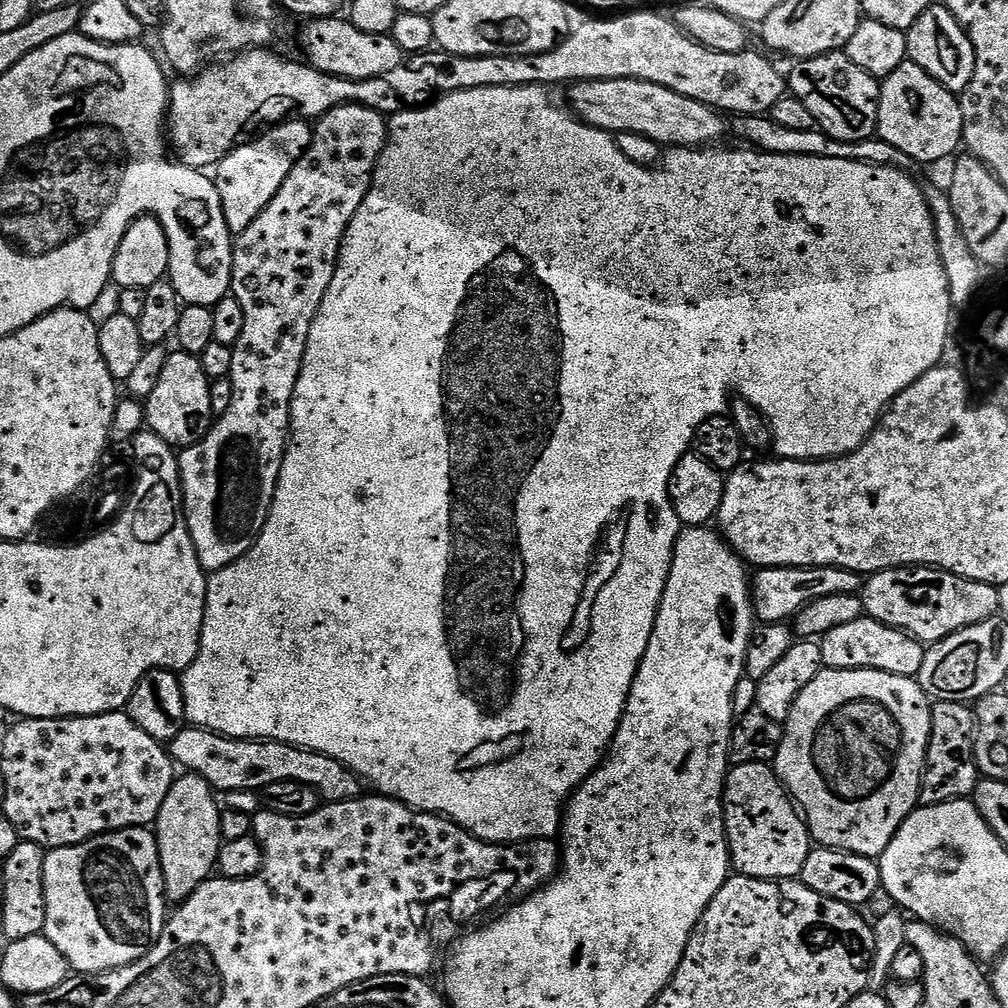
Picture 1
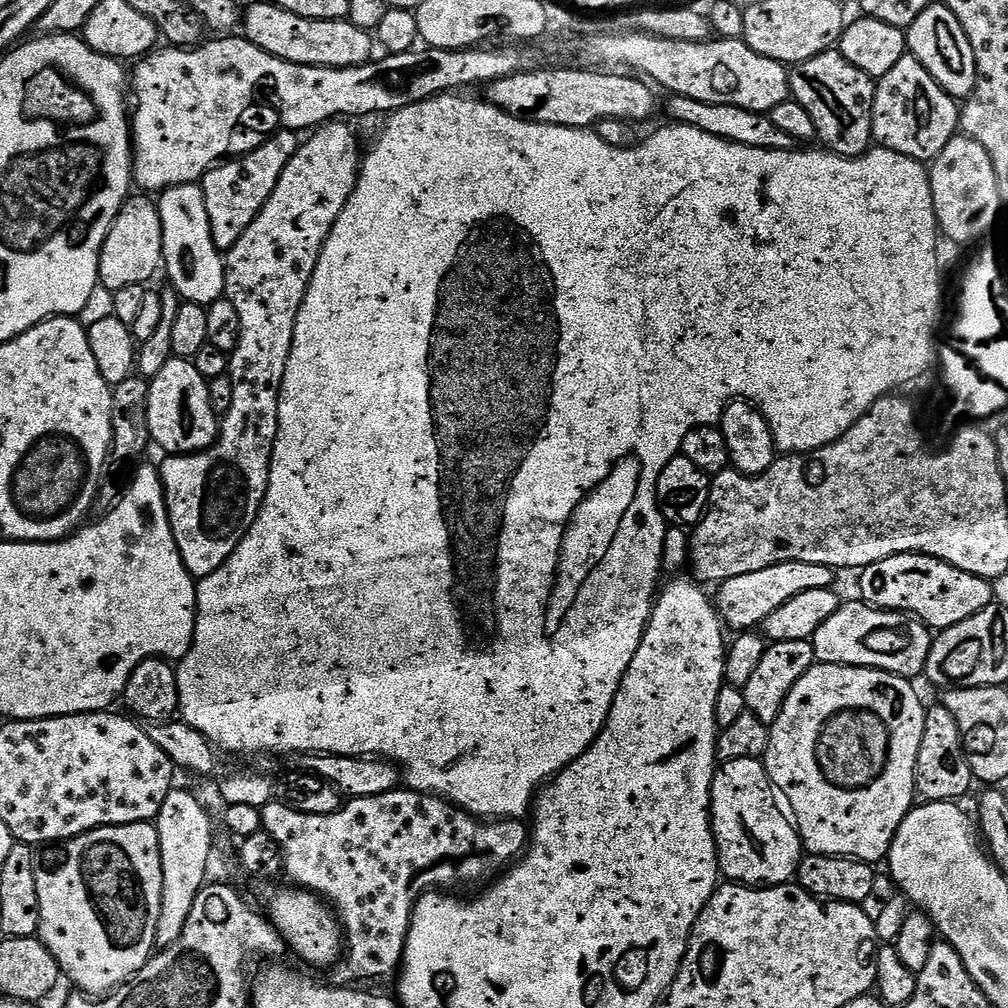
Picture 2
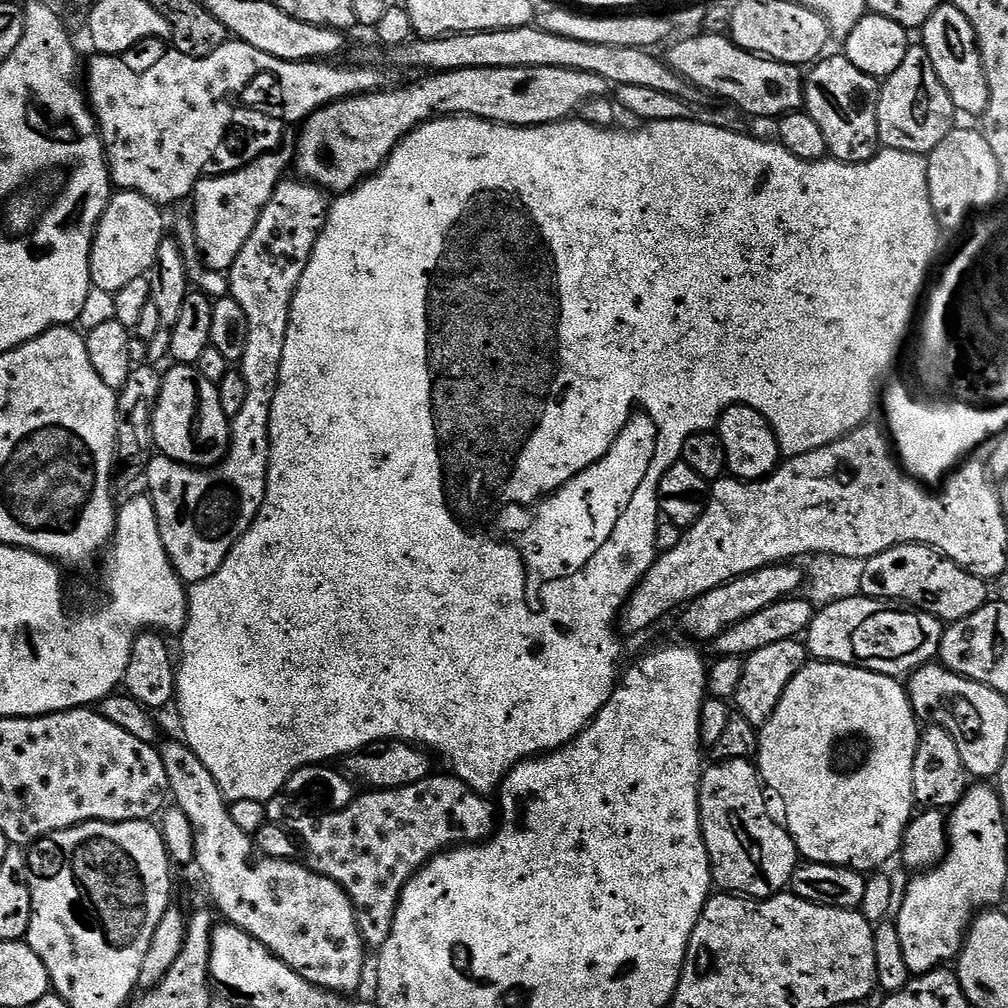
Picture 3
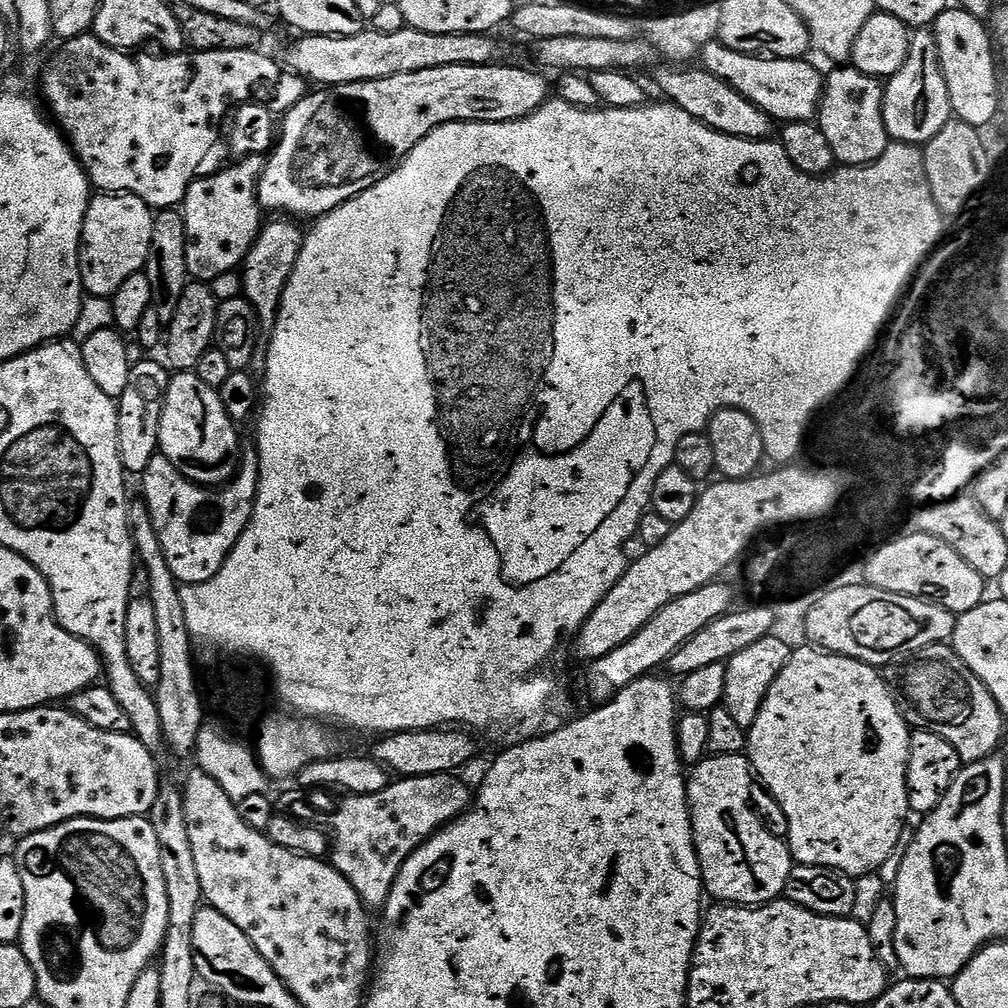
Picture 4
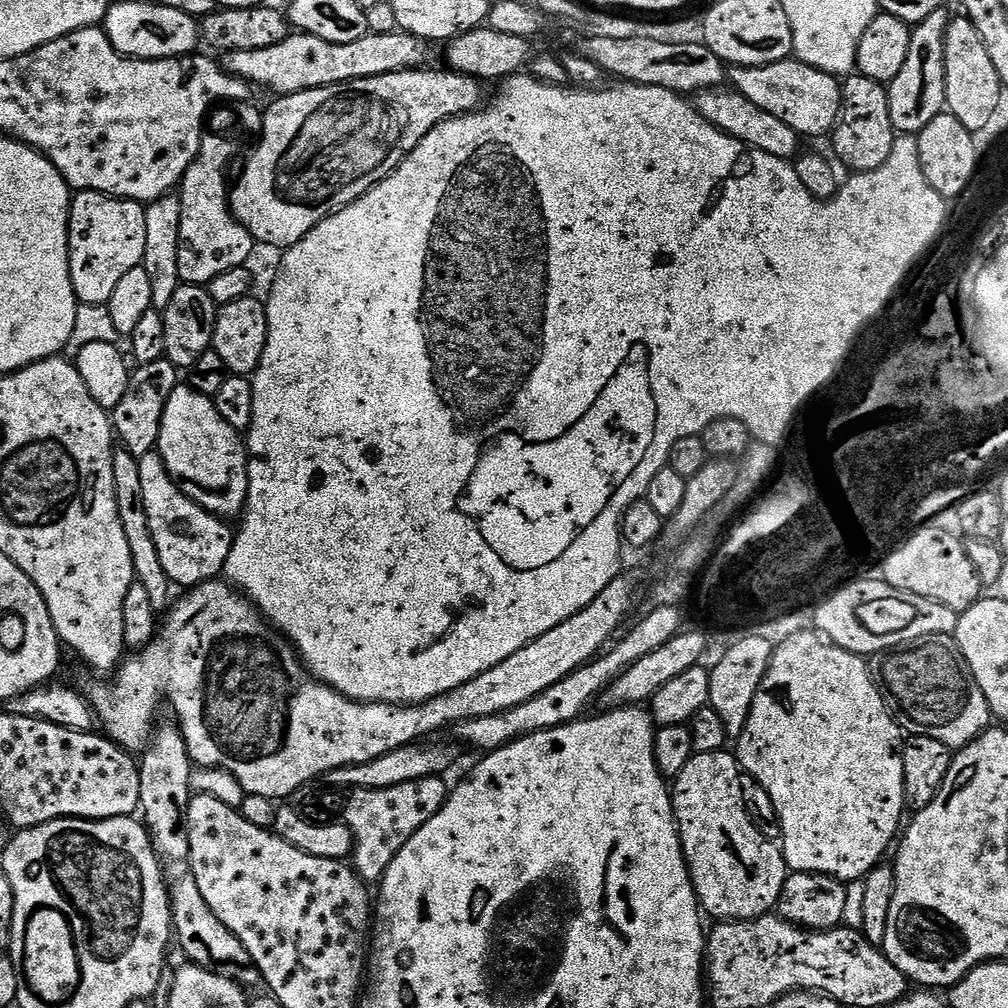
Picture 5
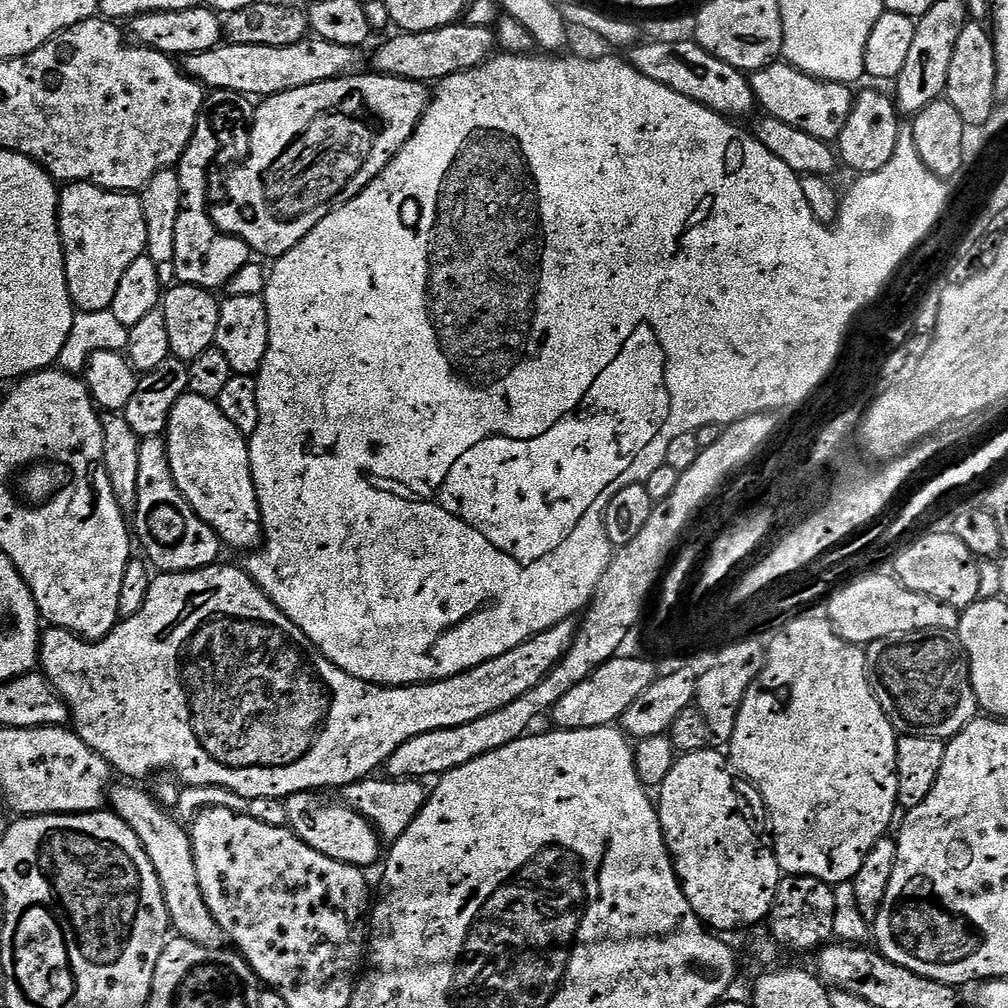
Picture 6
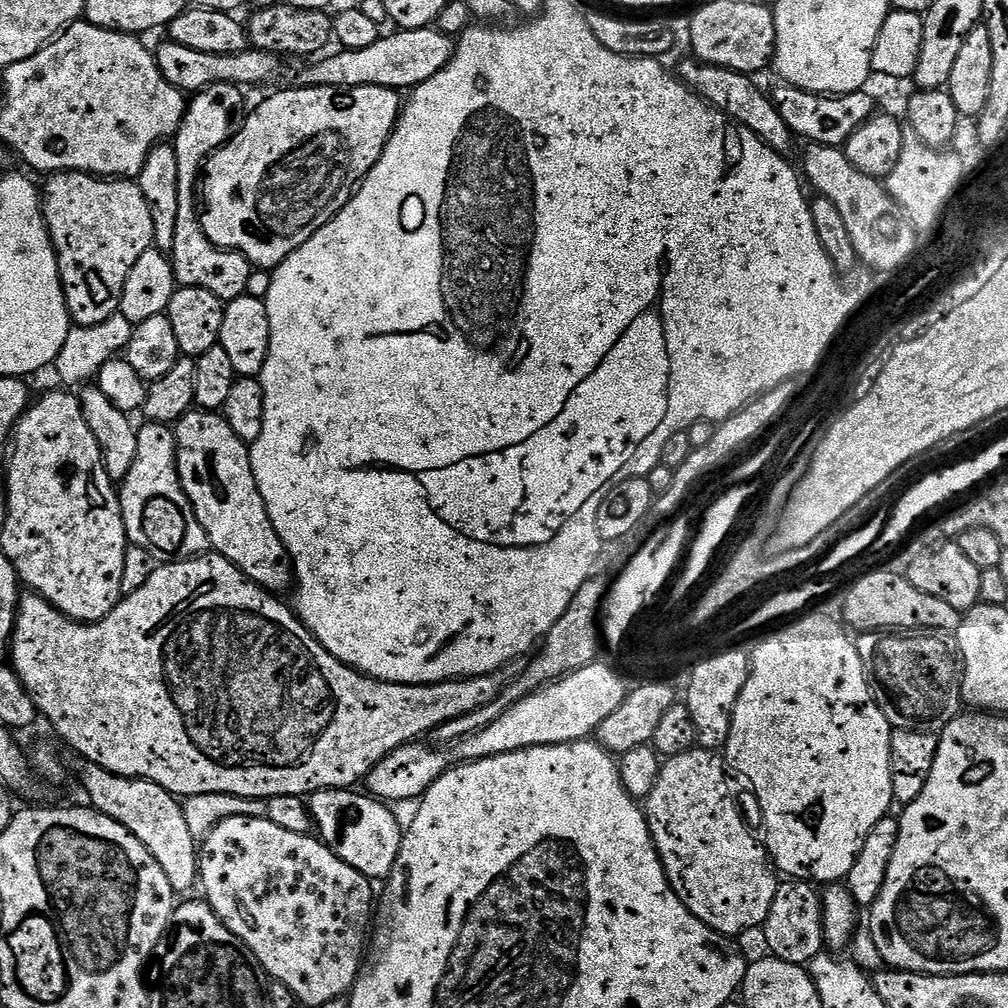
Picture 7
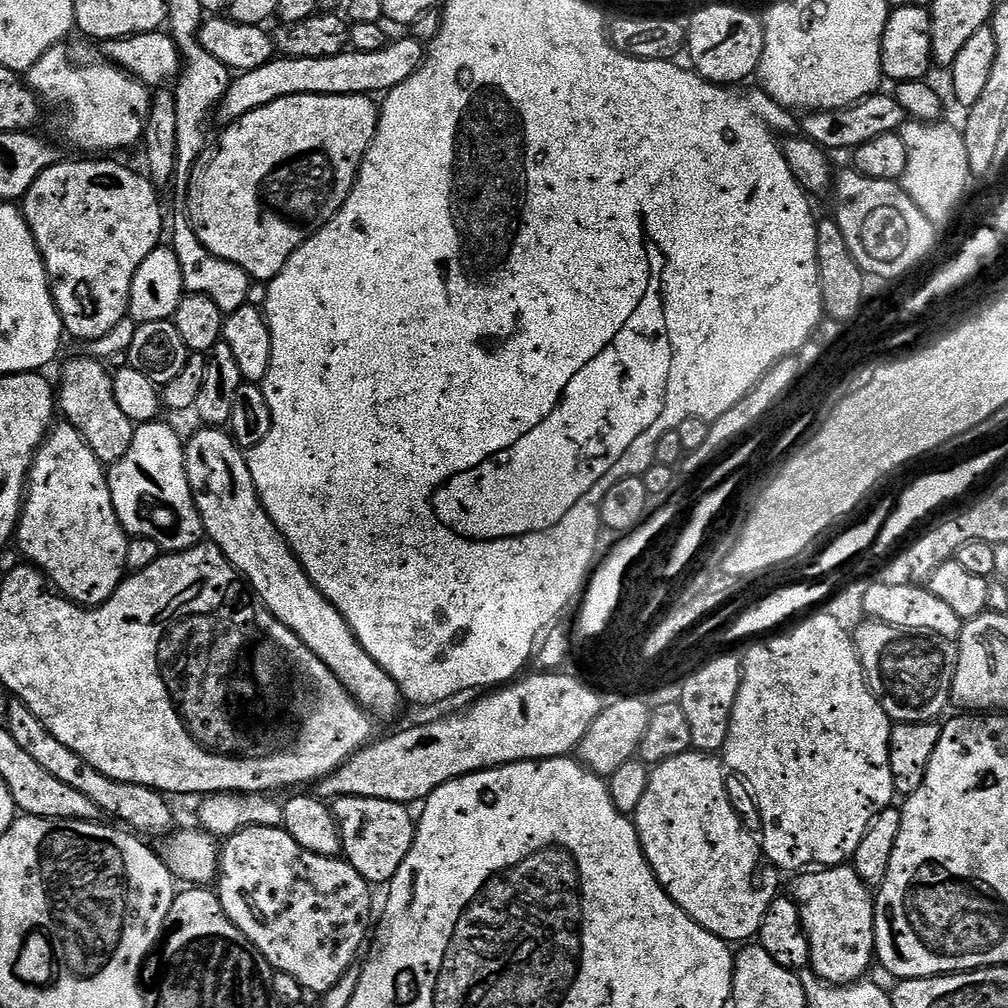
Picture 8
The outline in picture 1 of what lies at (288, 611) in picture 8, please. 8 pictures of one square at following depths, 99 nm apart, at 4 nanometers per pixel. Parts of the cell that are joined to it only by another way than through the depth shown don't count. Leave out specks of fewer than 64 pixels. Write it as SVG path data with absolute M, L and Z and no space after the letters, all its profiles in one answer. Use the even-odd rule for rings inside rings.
M179 350L169 351L158 386L146 397L146 424L173 449L183 450L196 444L212 427L214 417L210 410L210 381L200 365L198 356Z

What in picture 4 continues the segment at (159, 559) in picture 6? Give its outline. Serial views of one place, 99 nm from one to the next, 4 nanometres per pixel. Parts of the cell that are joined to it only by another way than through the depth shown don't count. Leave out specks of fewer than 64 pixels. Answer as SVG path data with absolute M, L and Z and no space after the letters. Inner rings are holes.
M252 450L243 453L236 477L219 490L187 480L165 456L159 454L150 466L146 466L142 473L142 500L148 505L154 530L158 530L158 542L162 542L166 563L181 585L210 582L210 578L222 570L222 562L226 562L252 517L259 477L260 463Z

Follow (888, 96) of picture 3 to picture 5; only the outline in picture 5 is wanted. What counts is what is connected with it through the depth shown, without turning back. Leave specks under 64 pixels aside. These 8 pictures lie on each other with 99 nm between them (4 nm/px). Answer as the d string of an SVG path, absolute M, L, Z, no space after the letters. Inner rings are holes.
M941 10L930 14L930 18L926 18L912 28L910 54L906 54L906 62L898 73L898 78L894 78L891 84L887 85L890 98L890 122L894 122L897 133L918 134L945 111L944 43L950 19L949 13L946 13L947 11Z

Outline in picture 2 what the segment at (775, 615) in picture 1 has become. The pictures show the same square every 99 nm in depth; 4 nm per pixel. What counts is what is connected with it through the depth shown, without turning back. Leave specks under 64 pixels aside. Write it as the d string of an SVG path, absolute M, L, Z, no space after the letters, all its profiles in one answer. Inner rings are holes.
M782 562L774 566L766 566L766 570L754 570L754 574L738 574L738 578L723 581L715 589L714 603L721 620L733 633L739 634L759 629L761 622L778 606L786 606L790 598L805 593L806 590L822 590L832 588L833 569L814 562Z

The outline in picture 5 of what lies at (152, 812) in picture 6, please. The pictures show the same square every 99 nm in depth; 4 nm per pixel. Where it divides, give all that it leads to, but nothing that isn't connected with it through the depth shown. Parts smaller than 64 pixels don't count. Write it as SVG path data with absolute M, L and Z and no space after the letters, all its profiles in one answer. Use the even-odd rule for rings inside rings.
M184 874L176 881L171 881L170 903L175 943L180 943L181 950L188 955L187 959L191 963L217 972L219 976L237 980L248 990L261 983L260 971L250 958L246 946L242 946L240 939L230 930L226 930L222 922L218 922L218 914L214 914L214 910L206 906L206 898L202 898L202 890L198 890L198 882L191 874Z

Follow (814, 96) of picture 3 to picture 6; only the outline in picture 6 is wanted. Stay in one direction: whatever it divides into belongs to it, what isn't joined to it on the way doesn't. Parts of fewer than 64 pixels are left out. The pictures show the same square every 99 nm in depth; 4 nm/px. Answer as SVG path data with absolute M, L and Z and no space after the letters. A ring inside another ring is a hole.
M876 88L866 89L861 96L859 93L852 101L850 118L846 118L846 126L838 141L838 156L843 167L845 164L846 167L853 168L856 174L867 174L882 170L882 166L886 166L886 162L890 162L890 158L894 158L894 150L898 146L898 134L902 127L900 119L902 119L902 116L898 111L898 105L889 93L887 96L886 93L879 92Z

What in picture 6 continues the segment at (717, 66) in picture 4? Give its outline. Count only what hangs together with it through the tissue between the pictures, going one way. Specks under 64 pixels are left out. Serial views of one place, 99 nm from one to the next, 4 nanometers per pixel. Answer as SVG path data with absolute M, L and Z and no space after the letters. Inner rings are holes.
M773 62L762 70L751 73L752 89L756 95L756 103L767 115L778 118L794 130L802 130L819 140L839 141L842 130L846 126L846 118L850 118L854 92L849 85L816 80L810 74L798 70L787 62Z

